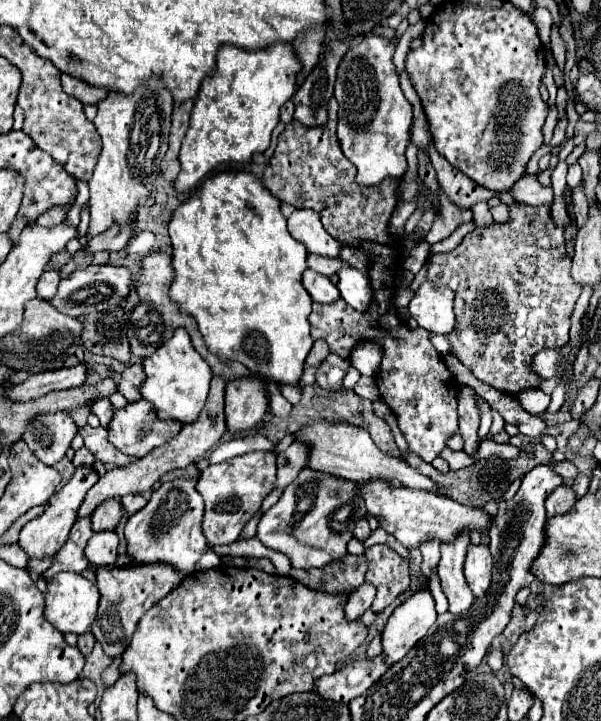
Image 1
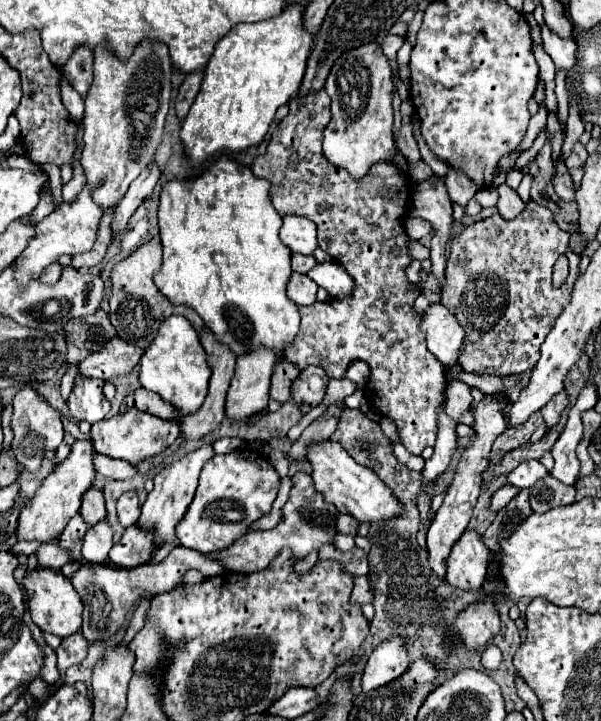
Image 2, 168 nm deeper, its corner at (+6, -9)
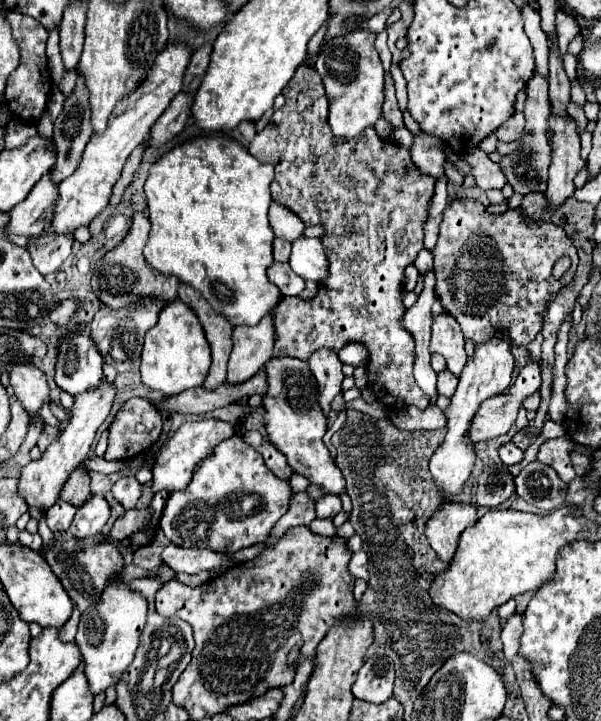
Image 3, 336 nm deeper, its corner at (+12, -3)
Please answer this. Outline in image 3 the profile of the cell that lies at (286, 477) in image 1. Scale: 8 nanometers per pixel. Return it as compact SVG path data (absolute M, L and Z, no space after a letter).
M320 350L320 352L314 352L308 360L308 366L312 370L312 374L316 376L318 380L318 390L320 390L320 396L318 396L318 404L324 412L324 416L330 414L330 404L332 400L342 392L340 386L342 386L342 380L344 380L344 374L342 374L342 364L336 356L336 352L328 352L328 350Z

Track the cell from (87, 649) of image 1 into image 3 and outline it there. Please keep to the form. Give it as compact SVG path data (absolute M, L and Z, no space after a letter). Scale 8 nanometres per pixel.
M74 610L72 612L72 616L70 616L70 620L60 628L60 640L62 642L74 642L74 638L76 638L76 632L78 632L78 620L80 620L80 612L78 610Z

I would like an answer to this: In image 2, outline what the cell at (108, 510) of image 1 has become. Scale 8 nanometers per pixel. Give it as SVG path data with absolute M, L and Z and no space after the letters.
M92 486L84 496L82 496L82 506L80 506L80 516L88 526L94 526L96 522L102 522L106 518L106 506L104 506L104 496L102 490Z

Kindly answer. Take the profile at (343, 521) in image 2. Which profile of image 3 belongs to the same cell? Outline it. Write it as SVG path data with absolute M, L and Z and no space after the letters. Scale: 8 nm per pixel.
M322 496L316 502L316 516L318 518L334 518L342 510L342 502L338 496Z

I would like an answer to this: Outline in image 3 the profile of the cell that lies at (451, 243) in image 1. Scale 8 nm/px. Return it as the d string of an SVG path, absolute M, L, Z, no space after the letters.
M451 162L444 165L445 175L448 177L448 183L453 187L460 187L463 184L463 176L454 168Z

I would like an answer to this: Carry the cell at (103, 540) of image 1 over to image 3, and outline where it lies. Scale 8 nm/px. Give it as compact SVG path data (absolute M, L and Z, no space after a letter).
M92 496L86 504L82 504L74 516L72 528L68 528L64 534L58 534L60 540L72 540L72 538L88 538L98 532L102 532L104 524L110 518L110 506L102 496Z

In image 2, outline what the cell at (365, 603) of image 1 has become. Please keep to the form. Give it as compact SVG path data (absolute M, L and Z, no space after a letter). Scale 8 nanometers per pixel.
M356 576L354 578L354 590L352 590L352 600L358 604L366 604L372 602L374 592L370 590L370 582L368 576Z

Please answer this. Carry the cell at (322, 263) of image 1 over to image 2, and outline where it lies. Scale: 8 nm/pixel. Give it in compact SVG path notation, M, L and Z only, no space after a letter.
M292 254L292 272L302 272L306 274L310 266L316 264L314 256L302 256L302 254Z

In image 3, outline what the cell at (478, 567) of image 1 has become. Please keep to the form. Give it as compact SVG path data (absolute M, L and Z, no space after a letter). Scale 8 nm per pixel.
M448 504L448 508L436 510L428 522L426 522L426 536L434 552L444 564L450 564L456 548L460 534L478 522L476 508L472 504Z

